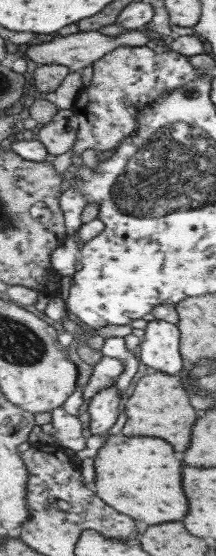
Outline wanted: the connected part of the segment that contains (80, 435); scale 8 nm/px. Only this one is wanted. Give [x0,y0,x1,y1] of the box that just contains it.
[52,406,86,452]

